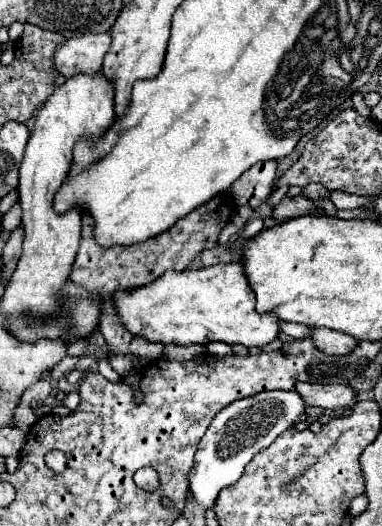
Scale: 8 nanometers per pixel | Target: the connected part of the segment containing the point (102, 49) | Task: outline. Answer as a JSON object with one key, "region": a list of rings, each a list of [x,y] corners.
{"region":[[[87,33],[65,39],[65,43],[57,45],[53,53],[53,65],[63,77],[71,77],[77,73],[95,73],[101,69],[101,61],[109,51],[109,43],[109,33]]]}

